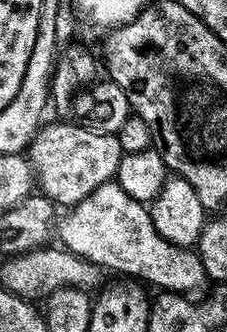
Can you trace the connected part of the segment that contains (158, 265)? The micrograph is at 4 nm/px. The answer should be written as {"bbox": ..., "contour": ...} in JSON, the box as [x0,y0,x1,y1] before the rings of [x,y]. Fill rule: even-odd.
{"bbox":[57,181,208,293],"contour":[[[114,181],[101,185],[89,193],[81,202],[75,204],[66,212],[67,215],[58,220],[57,239],[66,250],[80,255],[88,263],[96,263],[104,272],[116,271],[119,275],[132,275],[132,280],[142,281],[144,284],[152,283],[153,286],[159,287],[160,292],[178,291],[180,293],[195,293],[202,283],[208,282],[205,269],[201,265],[198,254],[194,250],[186,249],[173,245],[157,233],[157,229],[151,220],[150,210],[144,204],[133,201],[125,189]]]}

